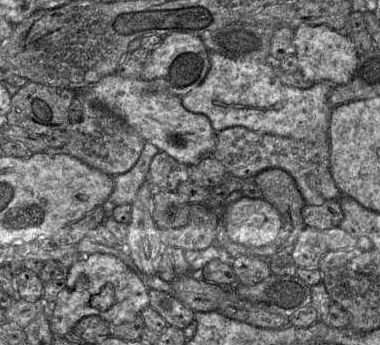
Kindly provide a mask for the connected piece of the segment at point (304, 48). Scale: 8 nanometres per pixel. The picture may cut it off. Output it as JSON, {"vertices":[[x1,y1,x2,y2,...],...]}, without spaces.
{"vertices":[[301,24,294,29,293,44,296,48,299,71,313,83,330,81,335,85,346,84,357,68,359,54,353,42,343,33,324,24]]}

